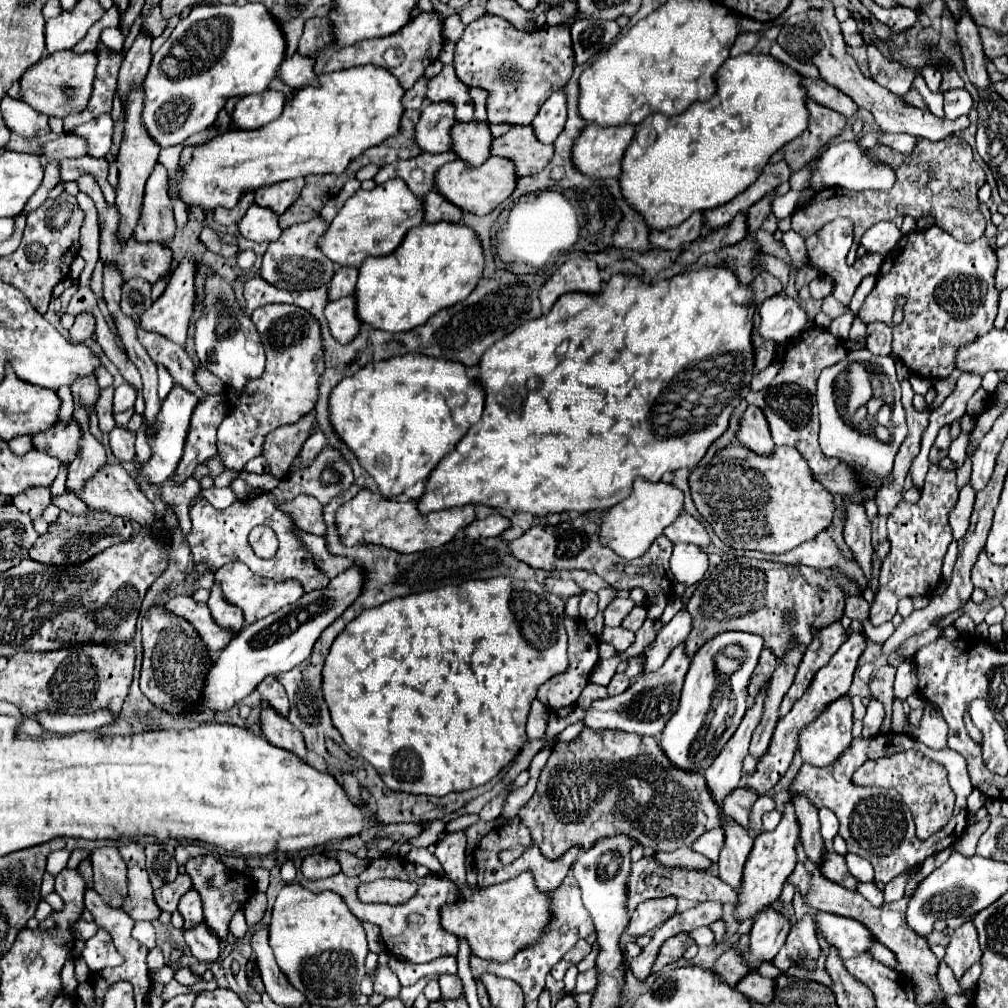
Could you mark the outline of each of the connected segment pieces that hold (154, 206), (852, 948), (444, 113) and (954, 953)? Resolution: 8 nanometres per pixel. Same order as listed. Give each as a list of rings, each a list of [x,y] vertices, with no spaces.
[[[156,163],[154,171],[146,181],[144,205],[136,225],[136,239],[138,241],[156,241],[168,245],[176,229],[172,201],[168,197],[168,173],[166,169]]]
[[[818,911],[816,921],[820,923],[824,939],[830,945],[834,945],[840,951],[840,957],[844,957],[844,959],[858,957],[858,953],[868,951],[870,945],[876,943],[870,929],[866,929],[866,925],[862,925],[856,919]]]
[[[448,101],[430,103],[422,109],[422,117],[416,125],[416,141],[428,153],[444,153],[452,149],[450,129],[456,123],[454,105]]]
[[[968,919],[962,927],[954,931],[946,947],[944,961],[950,965],[956,979],[960,979],[974,963],[980,961],[980,957],[982,957],[982,949],[978,945],[978,933],[972,919]]]

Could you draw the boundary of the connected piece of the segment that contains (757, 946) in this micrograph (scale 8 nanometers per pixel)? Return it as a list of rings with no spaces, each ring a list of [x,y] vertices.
[[[766,907],[754,917],[750,929],[750,953],[744,955],[748,965],[756,969],[762,961],[772,961],[792,929],[790,919],[776,907]]]

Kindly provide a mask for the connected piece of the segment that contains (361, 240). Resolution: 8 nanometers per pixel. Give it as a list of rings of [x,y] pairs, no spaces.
[[[394,177],[384,185],[376,185],[372,191],[356,191],[330,223],[330,229],[320,241],[320,249],[338,265],[360,267],[366,257],[394,253],[406,233],[420,223],[424,223],[424,201],[400,177]]]

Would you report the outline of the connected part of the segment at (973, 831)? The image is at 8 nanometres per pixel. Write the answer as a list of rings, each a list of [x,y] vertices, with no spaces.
[[[987,815],[975,825],[968,825],[962,837],[954,844],[955,852],[960,852],[965,856],[975,854],[978,840],[982,833],[986,831],[990,824],[990,817]]]

